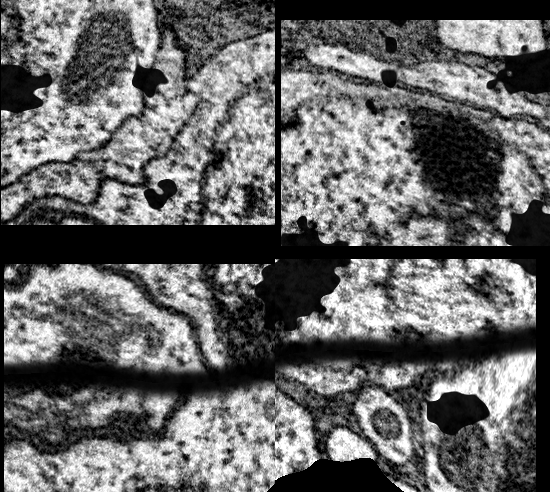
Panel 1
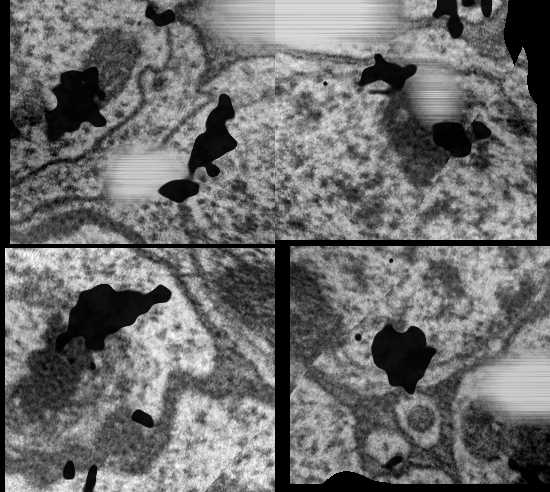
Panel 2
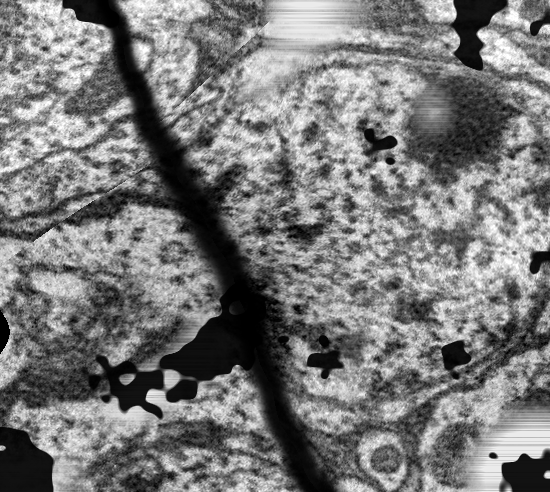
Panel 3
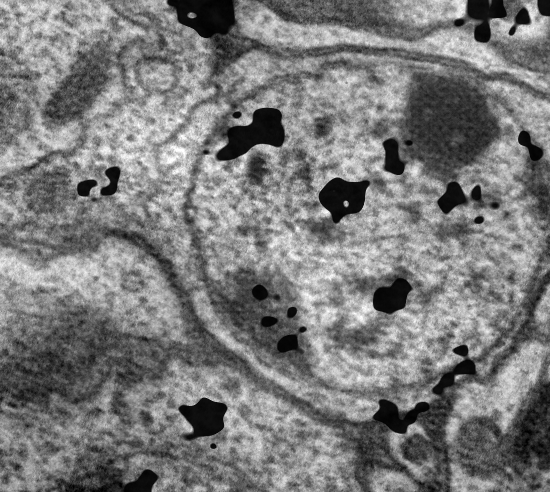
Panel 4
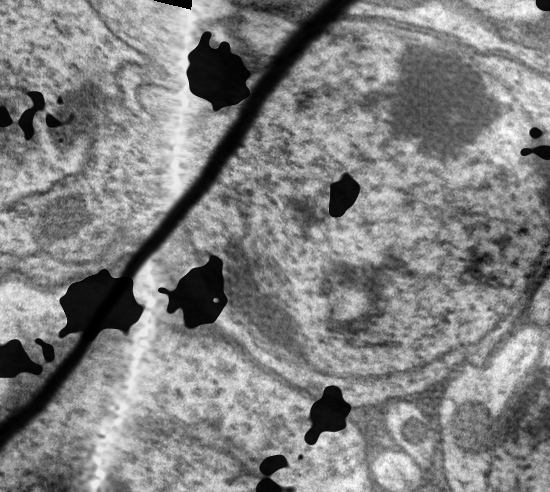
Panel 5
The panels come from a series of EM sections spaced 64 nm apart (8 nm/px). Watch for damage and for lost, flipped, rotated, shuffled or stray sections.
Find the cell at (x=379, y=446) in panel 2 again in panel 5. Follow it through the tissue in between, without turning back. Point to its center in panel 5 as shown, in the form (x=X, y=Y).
(x=396, y=472)

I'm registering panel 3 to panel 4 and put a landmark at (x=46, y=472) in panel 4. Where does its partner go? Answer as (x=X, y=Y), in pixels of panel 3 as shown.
(x=65, y=449)

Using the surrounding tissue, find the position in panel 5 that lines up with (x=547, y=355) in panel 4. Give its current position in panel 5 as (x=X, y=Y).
(x=544, y=339)

